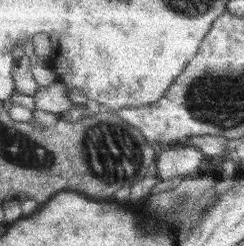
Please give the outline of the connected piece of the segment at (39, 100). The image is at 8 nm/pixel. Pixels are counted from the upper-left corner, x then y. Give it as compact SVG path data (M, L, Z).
M57 79L50 86L40 87L33 96L35 108L52 112L54 114L71 111L80 108L86 116L94 115L85 105L74 104L69 97L70 89L62 80Z

